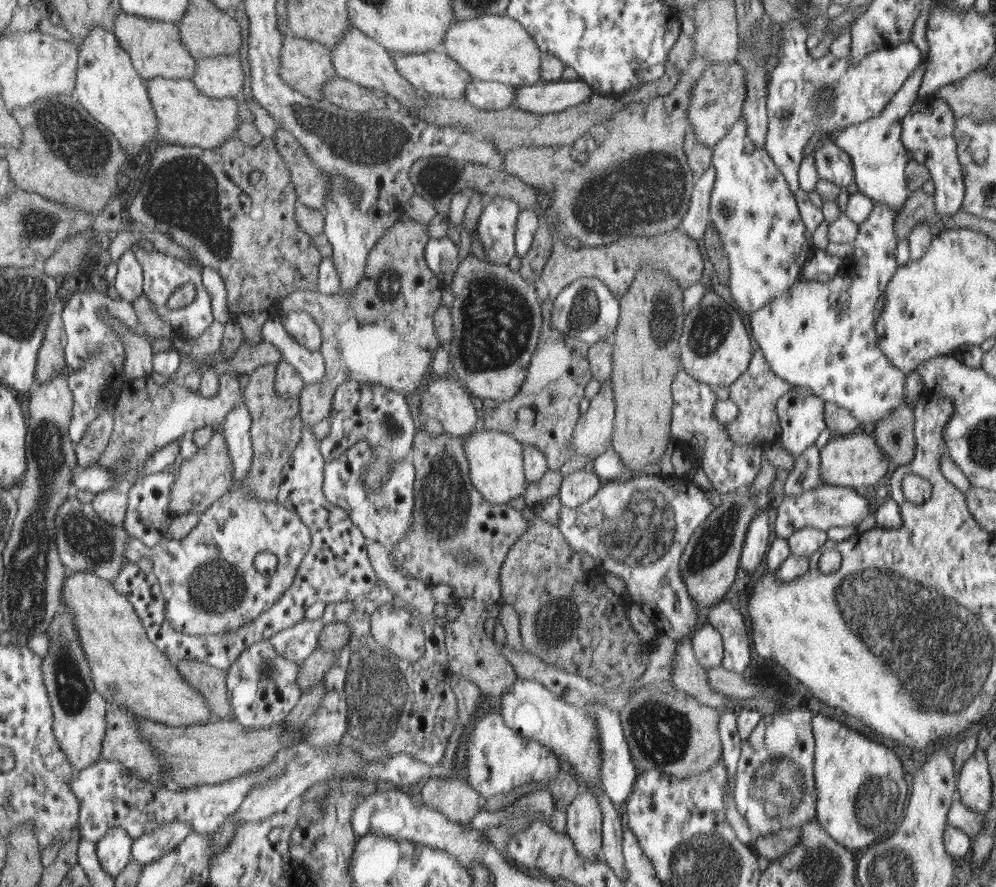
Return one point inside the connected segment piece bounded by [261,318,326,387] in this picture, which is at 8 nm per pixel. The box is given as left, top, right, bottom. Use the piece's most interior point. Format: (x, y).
(310, 364)

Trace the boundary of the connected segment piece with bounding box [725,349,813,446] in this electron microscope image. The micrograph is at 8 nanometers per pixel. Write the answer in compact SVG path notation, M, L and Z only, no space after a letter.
M757 349L750 358L750 366L747 372L740 376L730 387L729 399L738 405L739 413L732 422L725 423L727 436L736 444L746 446L768 445L777 440L781 434L778 402L792 388L802 394L813 394L810 388L793 387L787 381L777 377L763 352Z

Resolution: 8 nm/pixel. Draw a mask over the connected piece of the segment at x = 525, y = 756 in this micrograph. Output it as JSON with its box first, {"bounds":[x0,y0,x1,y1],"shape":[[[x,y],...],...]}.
{"bounds":[465,709,560,800],"shape":[[[497,709],[478,717],[476,724],[472,724],[472,732],[468,732],[466,744],[465,776],[476,793],[480,793],[484,800],[510,794],[514,788],[552,781],[560,772],[558,756],[548,750],[539,741],[521,736],[518,732],[508,728],[506,722]]]}

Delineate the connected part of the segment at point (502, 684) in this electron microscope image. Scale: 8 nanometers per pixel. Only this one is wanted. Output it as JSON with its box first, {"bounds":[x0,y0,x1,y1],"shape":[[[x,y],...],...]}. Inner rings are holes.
{"bounds":[390,425,529,700],"shape":[[[425,425],[422,429],[420,427],[420,431],[416,433],[412,450],[414,453],[412,454],[412,462],[415,466],[415,507],[413,508],[413,517],[414,524],[411,525],[410,532],[407,533],[406,536],[403,536],[402,540],[398,542],[394,547],[390,548],[392,555],[394,556],[397,562],[400,562],[404,570],[407,570],[411,577],[415,577],[424,583],[433,586],[440,583],[450,584],[459,594],[459,600],[457,601],[460,604],[460,616],[456,618],[454,621],[450,621],[445,627],[448,628],[448,656],[452,656],[452,660],[448,660],[450,662],[450,668],[452,668],[454,673],[461,674],[465,676],[468,680],[473,682],[474,684],[480,685],[480,690],[484,692],[484,694],[488,694],[491,699],[497,700],[502,696],[508,689],[513,685],[513,682],[518,679],[521,675],[513,669],[513,666],[508,662],[508,659],[499,652],[499,647],[497,646],[496,641],[493,639],[494,633],[494,624],[499,620],[500,609],[505,605],[502,604],[502,598],[500,598],[500,587],[501,584],[498,584],[498,574],[500,574],[500,566],[502,566],[502,562],[507,560],[506,554],[509,554],[508,550],[514,546],[514,544],[523,536],[527,534],[529,530],[528,520],[522,516],[521,510],[514,510],[514,508],[509,504],[499,504],[495,505],[494,503],[487,501],[480,493],[479,489],[475,487],[471,483],[470,477],[470,465],[467,461],[466,448],[462,446],[462,440],[459,438],[455,438],[454,436],[448,435],[445,432],[441,434],[437,434],[436,436],[430,436],[427,433],[427,429]],[[461,550],[468,550],[468,553],[471,556],[475,556],[475,558],[479,558],[480,566],[472,565],[463,565],[458,559],[459,552]]]}

